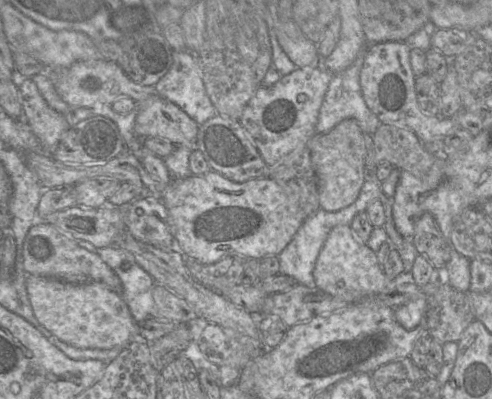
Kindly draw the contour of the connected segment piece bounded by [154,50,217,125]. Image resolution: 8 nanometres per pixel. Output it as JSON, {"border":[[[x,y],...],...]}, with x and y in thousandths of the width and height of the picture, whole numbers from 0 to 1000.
{"border":[[[384,125],[352,128],[346,173],[313,221],[321,238],[358,261],[402,313],[441,288],[417,223],[402,143]]]}

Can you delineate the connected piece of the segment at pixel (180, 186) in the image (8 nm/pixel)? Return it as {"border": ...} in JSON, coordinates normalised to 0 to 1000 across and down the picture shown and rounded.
{"border":[[[291,371],[285,381],[268,383],[283,388],[295,426],[335,474],[327,504],[339,524],[348,581],[368,637],[409,662],[433,662],[465,639],[522,652],[541,642],[565,642],[620,551],[606,511],[593,506],[579,476],[549,444],[516,446],[486,459],[429,426],[413,439],[354,449],[333,409],[333,396]]]}

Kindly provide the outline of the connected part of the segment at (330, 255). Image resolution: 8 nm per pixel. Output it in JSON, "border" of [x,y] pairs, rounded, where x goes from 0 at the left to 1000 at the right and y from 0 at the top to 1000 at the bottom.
{"border":[[[689,564],[671,579],[646,639],[636,697],[640,719],[707,759],[774,734],[799,702],[778,682],[764,632],[726,599],[713,564]]]}

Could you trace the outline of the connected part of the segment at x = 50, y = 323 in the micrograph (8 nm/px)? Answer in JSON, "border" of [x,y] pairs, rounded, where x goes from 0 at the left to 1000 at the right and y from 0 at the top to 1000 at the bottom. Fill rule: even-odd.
{"border":[[[57,689],[53,727],[75,805],[108,842],[144,867],[171,875],[228,875],[252,870],[283,845],[283,817],[242,734],[226,727],[209,709],[181,704],[173,709],[140,709],[124,702]]]}

